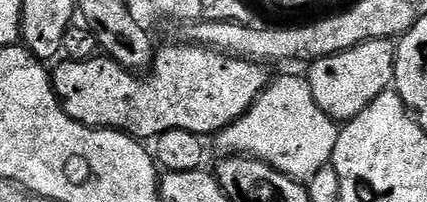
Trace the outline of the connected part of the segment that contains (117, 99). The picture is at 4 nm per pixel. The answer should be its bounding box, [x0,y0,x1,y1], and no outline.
[51,44,271,140]

